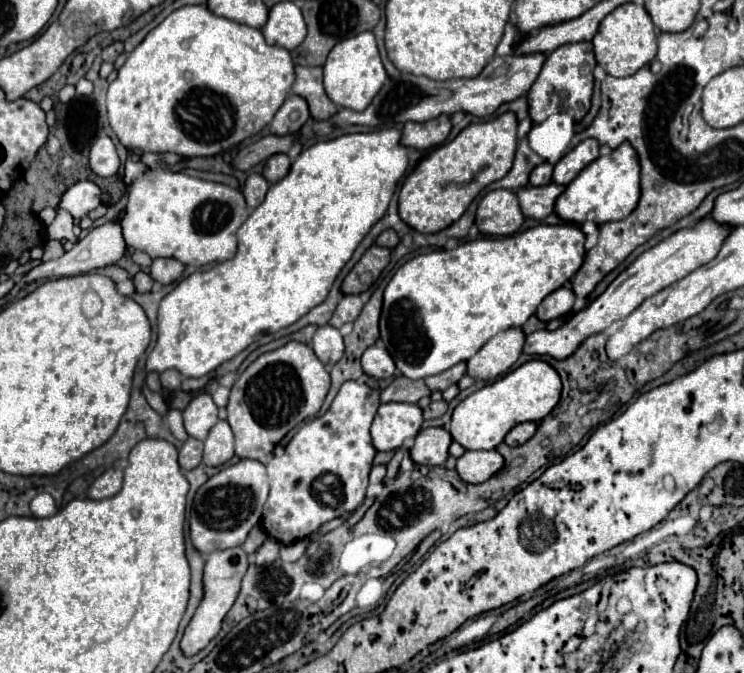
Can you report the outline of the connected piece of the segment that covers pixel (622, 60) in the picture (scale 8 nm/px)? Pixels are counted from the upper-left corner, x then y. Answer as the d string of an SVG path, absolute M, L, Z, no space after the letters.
M628 2L618 6L600 22L598 32L592 38L592 44L594 44L598 66L602 66L610 76L618 76L618 78L632 76L656 56L654 24L644 6L636 2Z

